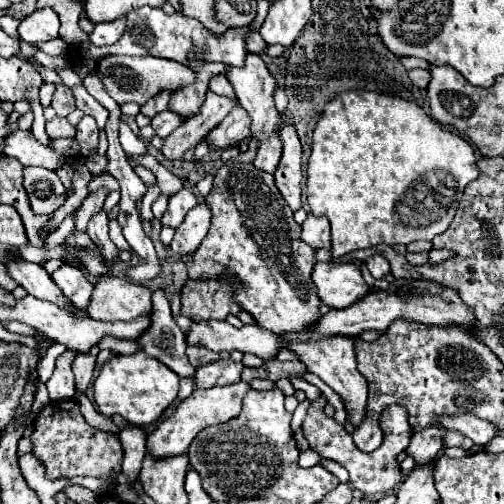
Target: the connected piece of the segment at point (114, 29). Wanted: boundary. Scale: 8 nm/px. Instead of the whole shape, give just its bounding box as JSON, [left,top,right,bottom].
[89,17,127,47]

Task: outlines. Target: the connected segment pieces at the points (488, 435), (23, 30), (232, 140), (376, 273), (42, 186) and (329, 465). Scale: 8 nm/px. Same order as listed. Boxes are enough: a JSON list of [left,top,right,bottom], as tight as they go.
[[441,413,499,447],[19,7,59,43],[207,105,251,149],[365,255,391,279],[23,167,63,215],[319,459,349,483]]

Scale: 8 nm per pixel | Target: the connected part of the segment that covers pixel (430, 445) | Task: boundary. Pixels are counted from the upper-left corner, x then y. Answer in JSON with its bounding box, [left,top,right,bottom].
[407,427,443,463]

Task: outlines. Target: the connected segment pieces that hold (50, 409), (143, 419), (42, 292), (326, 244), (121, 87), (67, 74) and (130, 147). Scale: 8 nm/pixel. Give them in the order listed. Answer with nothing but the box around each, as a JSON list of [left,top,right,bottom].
[[33,399,123,479],[93,351,179,425],[5,261,69,307],[301,213,331,249],[97,55,197,105],[57,68,83,88],[119,119,147,155]]

